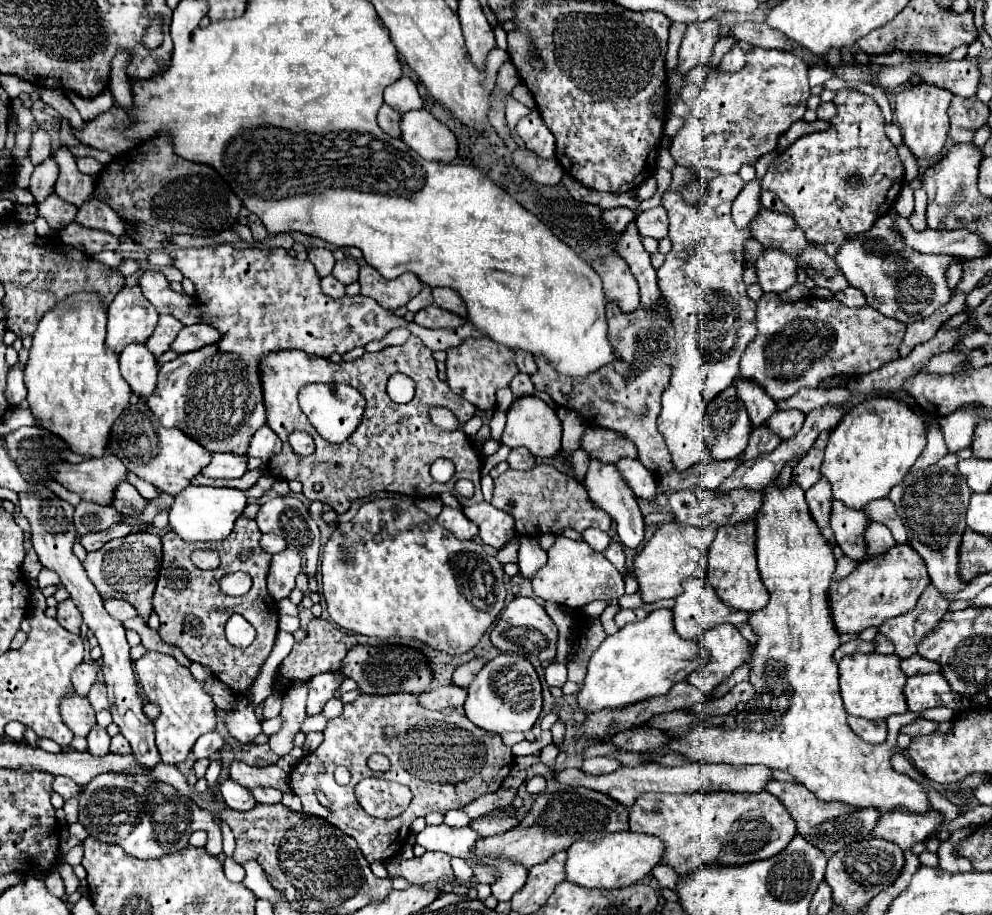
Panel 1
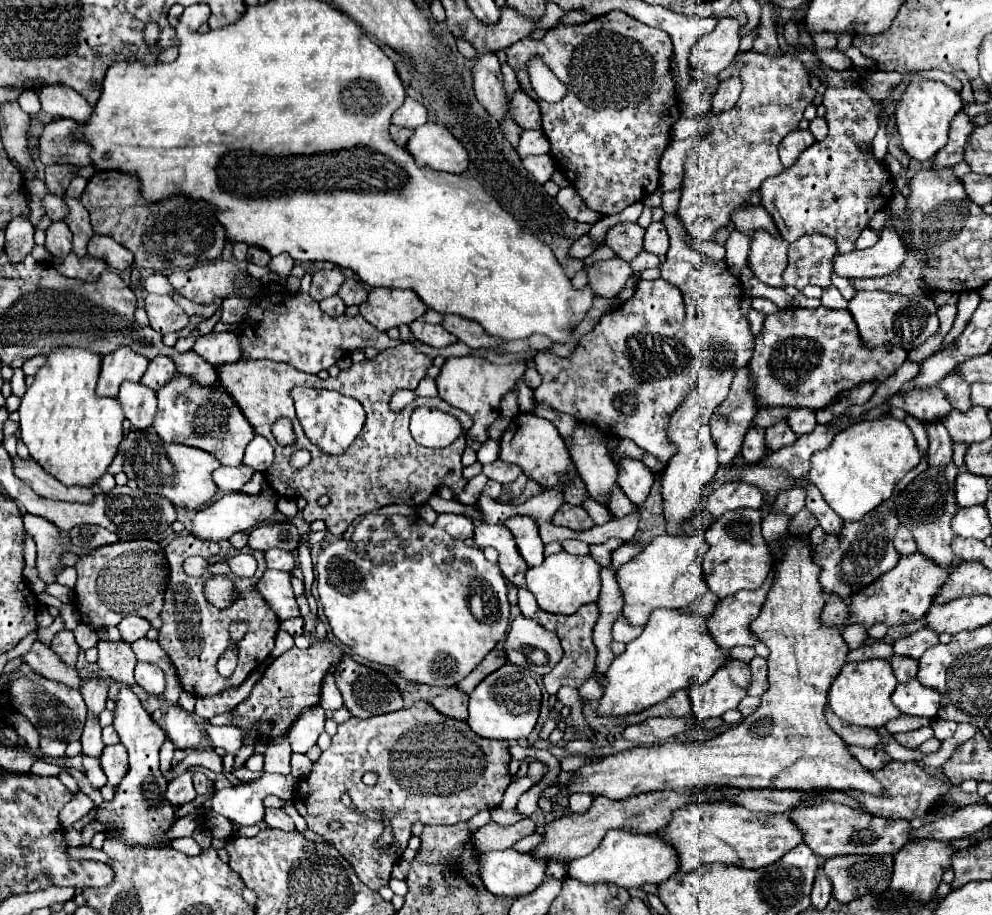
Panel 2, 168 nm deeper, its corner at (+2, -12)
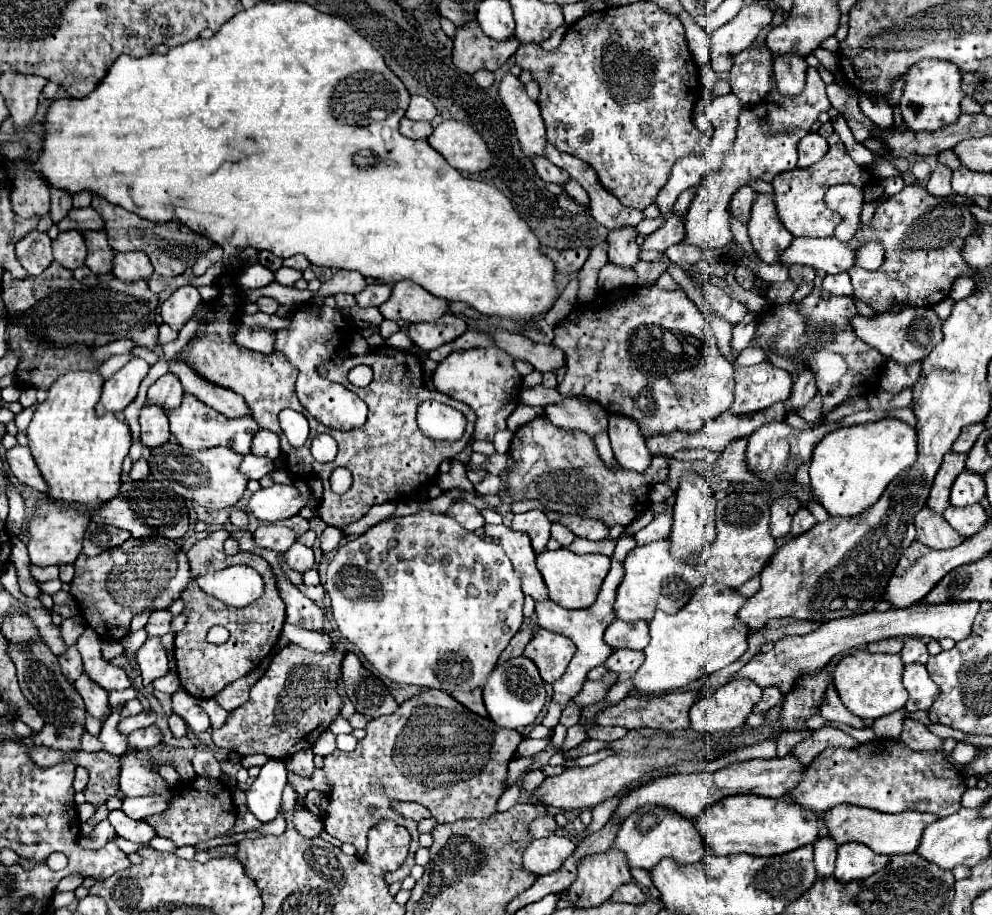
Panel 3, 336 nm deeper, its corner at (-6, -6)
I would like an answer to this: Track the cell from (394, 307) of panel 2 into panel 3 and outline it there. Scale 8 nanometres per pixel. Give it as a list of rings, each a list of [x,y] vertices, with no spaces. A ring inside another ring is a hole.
[[[400,280],[392,286],[390,298],[380,306],[380,314],[394,322],[434,322],[448,312],[448,302],[426,292],[410,280]]]

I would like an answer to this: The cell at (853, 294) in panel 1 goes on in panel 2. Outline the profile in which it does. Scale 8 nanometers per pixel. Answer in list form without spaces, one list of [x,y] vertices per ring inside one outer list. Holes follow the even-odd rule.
[[[836,286],[826,288],[826,290],[822,292],[822,296],[820,296],[820,302],[822,302],[822,306],[826,306],[826,308],[836,308],[836,310],[848,306],[848,302],[842,298],[842,294],[838,292]]]

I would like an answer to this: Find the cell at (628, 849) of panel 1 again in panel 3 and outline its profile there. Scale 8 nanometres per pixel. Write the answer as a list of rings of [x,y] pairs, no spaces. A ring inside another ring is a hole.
[[[642,806],[642,810],[636,810],[632,816],[628,816],[620,826],[612,848],[626,854],[630,868],[642,868],[648,872],[664,858],[684,866],[698,862],[708,854],[708,846],[704,846],[704,838],[700,838],[700,832],[694,828],[694,824],[662,806]]]

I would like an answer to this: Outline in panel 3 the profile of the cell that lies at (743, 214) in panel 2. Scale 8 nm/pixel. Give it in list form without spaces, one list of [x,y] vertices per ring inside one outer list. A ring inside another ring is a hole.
[[[744,186],[744,190],[738,190],[734,196],[732,196],[732,214],[734,218],[738,218],[742,224],[748,224],[750,220],[750,212],[752,212],[752,204],[756,200],[758,192],[752,190],[750,186]]]

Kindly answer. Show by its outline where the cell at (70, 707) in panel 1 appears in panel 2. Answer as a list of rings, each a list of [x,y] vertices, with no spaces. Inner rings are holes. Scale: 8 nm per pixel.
[[[20,676],[20,680],[12,682],[12,696],[16,696],[16,704],[20,704],[20,712],[32,722],[32,726],[44,738],[56,738],[64,742],[80,740],[84,722],[86,722],[86,704],[78,690],[64,688],[44,676]]]

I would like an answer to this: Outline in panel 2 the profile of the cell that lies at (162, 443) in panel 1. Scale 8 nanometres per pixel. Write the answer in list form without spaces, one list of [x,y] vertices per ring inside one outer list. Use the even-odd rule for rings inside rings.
[[[152,428],[132,430],[128,436],[124,436],[120,450],[124,450],[126,454],[124,468],[122,468],[126,476],[136,478],[138,486],[146,488],[146,492],[166,496],[178,508],[200,510],[208,506],[216,494],[212,472],[220,468],[220,462],[204,450],[196,450],[196,448],[180,446],[180,444],[164,444]]]

